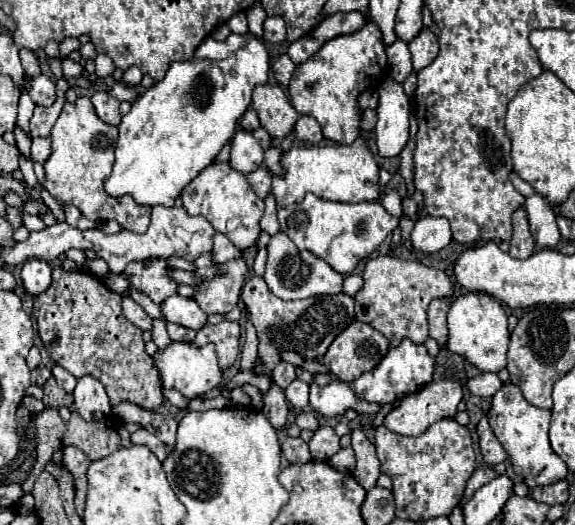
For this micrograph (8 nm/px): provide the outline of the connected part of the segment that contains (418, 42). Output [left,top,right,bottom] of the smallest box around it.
[407,26,439,72]

